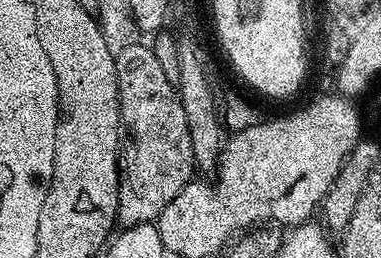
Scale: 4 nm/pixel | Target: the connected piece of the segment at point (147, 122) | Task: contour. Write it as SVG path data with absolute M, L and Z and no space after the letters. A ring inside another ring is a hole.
M144 42L132 44L116 52L113 61L119 86L121 122L127 133L127 143L117 162L117 224L121 228L130 228L154 223L168 202L192 181L194 150L180 96L164 75L152 47Z

